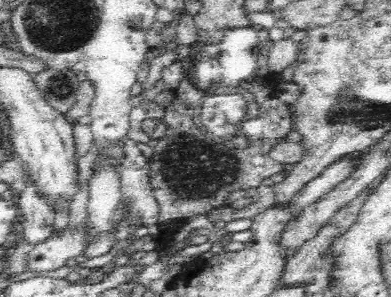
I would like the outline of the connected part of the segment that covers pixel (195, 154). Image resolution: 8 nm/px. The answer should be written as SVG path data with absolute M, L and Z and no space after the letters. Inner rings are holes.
M193 54L182 62L185 78L181 81L181 86L175 88L173 102L164 108L165 114L160 122L167 124L167 130L153 143L155 150L149 158L149 185L160 209L158 226L161 231L156 245L158 251L169 247L171 244L169 239L181 230L182 224L191 222L195 216L201 216L201 214L208 216L211 211L225 206L225 200L232 192L241 190L246 193L256 190L266 177L281 173L284 164L270 158L270 149L292 130L292 108L279 101L278 97L267 98L269 91L265 94L263 90L255 92L255 100L261 98L257 100L259 114L243 122L243 136L249 142L247 148L227 146L219 138L209 136L205 128L189 126L187 108L201 106L203 92L205 92L193 86L193 80L189 78L191 74L197 76L197 66L201 64L197 64L197 58L193 58ZM177 118L179 122L187 118L183 120L185 126L177 124Z

